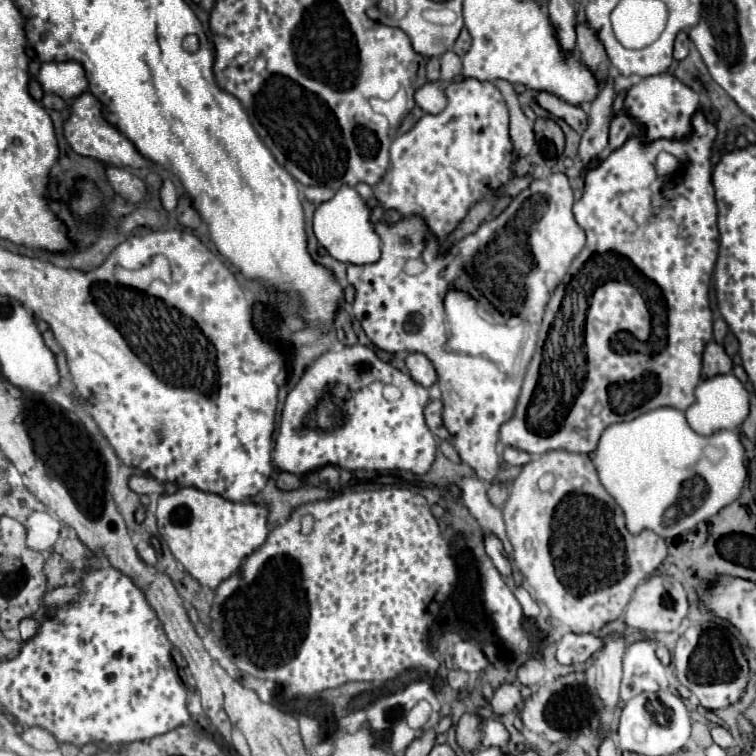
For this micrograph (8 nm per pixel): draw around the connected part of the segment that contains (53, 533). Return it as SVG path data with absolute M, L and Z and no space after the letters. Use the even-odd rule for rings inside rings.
M49 511L31 513L25 521L27 547L41 553L53 551L59 541L59 527L61 527L61 521L53 513Z

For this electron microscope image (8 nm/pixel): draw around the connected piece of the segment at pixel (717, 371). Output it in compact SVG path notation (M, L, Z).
M709 341L703 353L703 379L721 375L721 373L731 373L733 371L733 361L725 353L723 345Z

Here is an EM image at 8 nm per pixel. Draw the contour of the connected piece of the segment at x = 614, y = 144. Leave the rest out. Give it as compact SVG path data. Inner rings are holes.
M621 113L621 115L615 115L611 119L611 129L609 129L609 149L619 149L631 135L635 133L635 125L633 121Z

